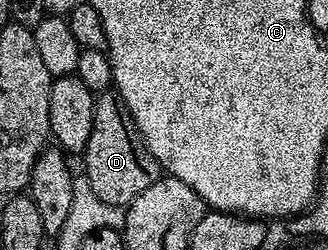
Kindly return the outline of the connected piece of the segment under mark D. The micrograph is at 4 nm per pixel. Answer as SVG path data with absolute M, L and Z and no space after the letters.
M111 90L102 93L95 101L93 134L89 134L89 142L83 147L81 159L87 167L85 179L90 182L93 194L109 206L123 208L133 203L137 194L149 190L149 186L161 178L157 158L149 154L129 110Z

